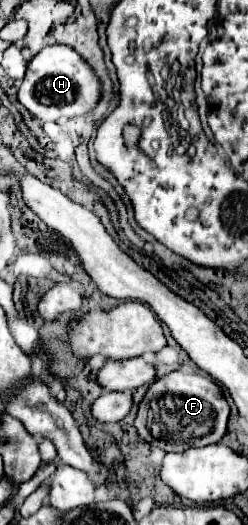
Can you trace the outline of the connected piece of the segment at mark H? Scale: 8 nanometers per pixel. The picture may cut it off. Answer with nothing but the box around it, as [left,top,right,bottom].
[18,44,102,122]

